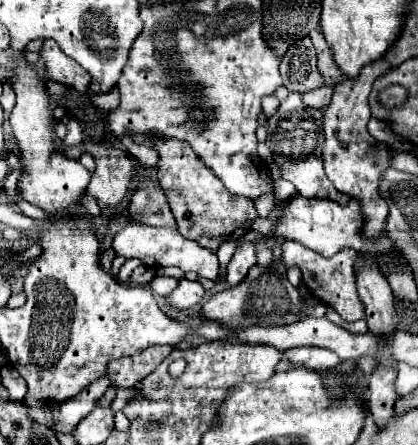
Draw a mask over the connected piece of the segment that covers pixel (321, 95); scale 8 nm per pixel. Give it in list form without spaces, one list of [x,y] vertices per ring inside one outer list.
[[[324,85],[324,87],[318,87],[314,91],[308,91],[302,95],[302,101],[308,105],[308,107],[316,107],[316,109],[326,109],[328,103],[330,103],[330,87]]]

